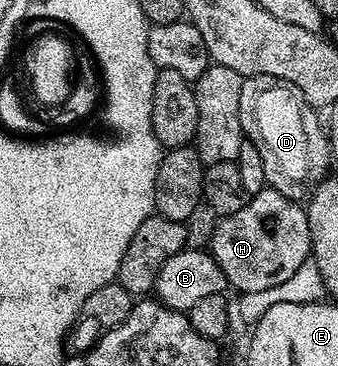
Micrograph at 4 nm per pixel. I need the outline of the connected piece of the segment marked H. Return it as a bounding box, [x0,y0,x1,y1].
[210,187,311,294]

